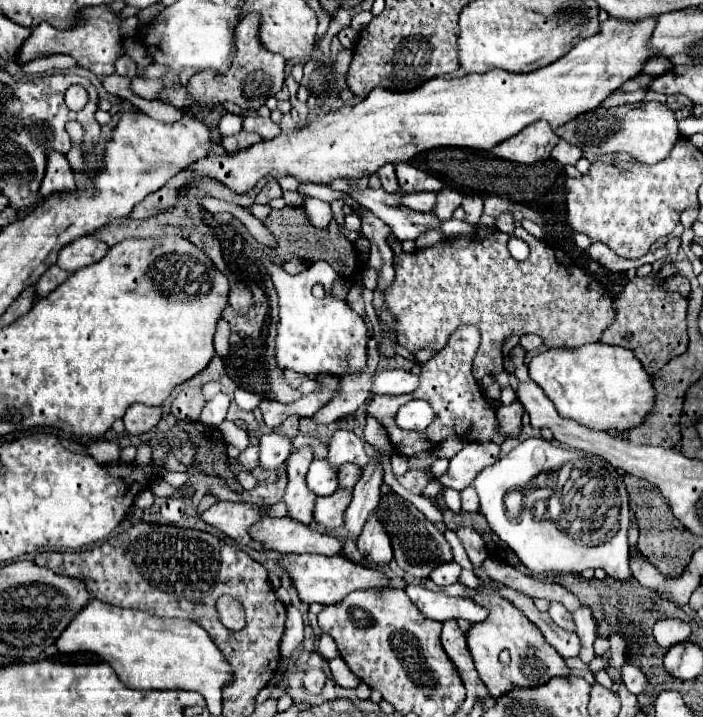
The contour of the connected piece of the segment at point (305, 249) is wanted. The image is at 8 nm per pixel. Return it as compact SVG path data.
M283 208L283 210L273 210L267 218L265 218L265 226L279 238L279 246L273 248L273 252L283 260L291 260L291 258L301 258L301 260L309 260L309 262L317 262L317 260L325 260L329 262L335 272L339 276L349 276L349 280L355 278L357 274L357 254L353 244L341 234L337 222L333 220L333 224L329 228L315 228L311 226L311 222L305 216L305 210L299 208Z

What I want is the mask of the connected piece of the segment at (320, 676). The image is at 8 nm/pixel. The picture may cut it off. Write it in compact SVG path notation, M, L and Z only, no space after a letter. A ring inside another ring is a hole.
M307 668L305 676L303 676L303 686L313 696L317 696L317 694L321 694L321 690L325 686L325 680L327 680L327 676L325 676L325 672L321 668Z

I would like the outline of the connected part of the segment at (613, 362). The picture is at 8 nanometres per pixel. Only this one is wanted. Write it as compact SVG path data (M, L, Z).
M583 344L579 348L551 348L529 364L531 380L545 392L557 412L593 430L631 430L645 422L655 408L655 388L633 352L611 344Z

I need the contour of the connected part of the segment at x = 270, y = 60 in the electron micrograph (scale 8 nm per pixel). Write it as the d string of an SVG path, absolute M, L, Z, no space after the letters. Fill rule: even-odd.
M255 12L241 18L237 26L237 56L231 64L231 68L225 74L217 74L215 70L199 72L191 78L187 92L195 98L195 104L201 106L215 106L223 102L233 102L241 106L243 110L255 110L267 102L269 96L275 96L283 82L285 82L285 58L281 54L267 52L259 40L259 26L261 26L261 16Z

